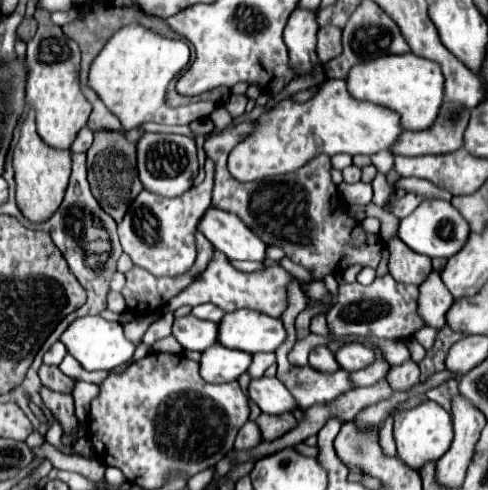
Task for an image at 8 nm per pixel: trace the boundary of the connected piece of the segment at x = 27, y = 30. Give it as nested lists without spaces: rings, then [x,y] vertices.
[[[26,17],[26,19],[22,19],[22,23],[20,23],[18,37],[20,37],[22,41],[28,41],[28,39],[32,39],[32,35],[36,33],[36,29],[38,29],[36,19],[34,19],[34,17]]]

